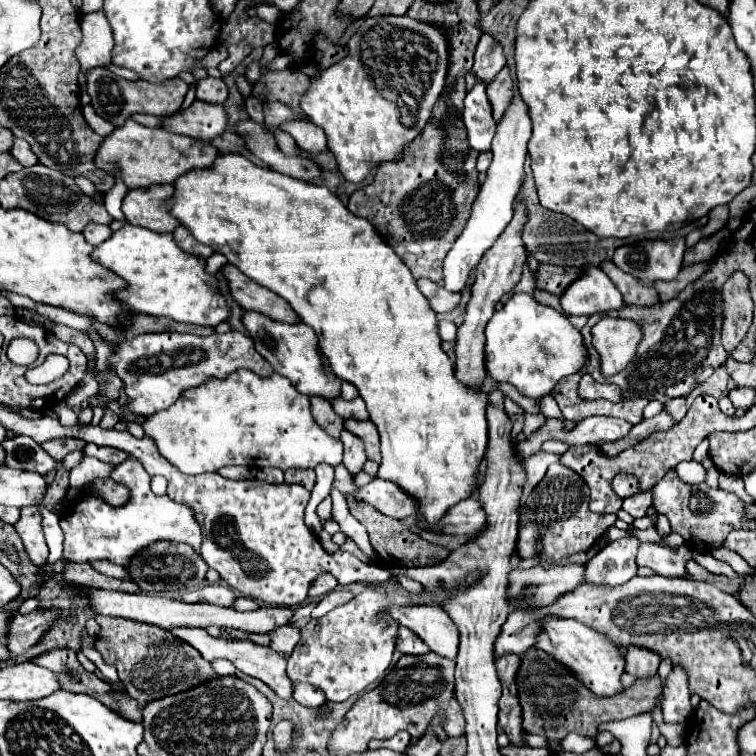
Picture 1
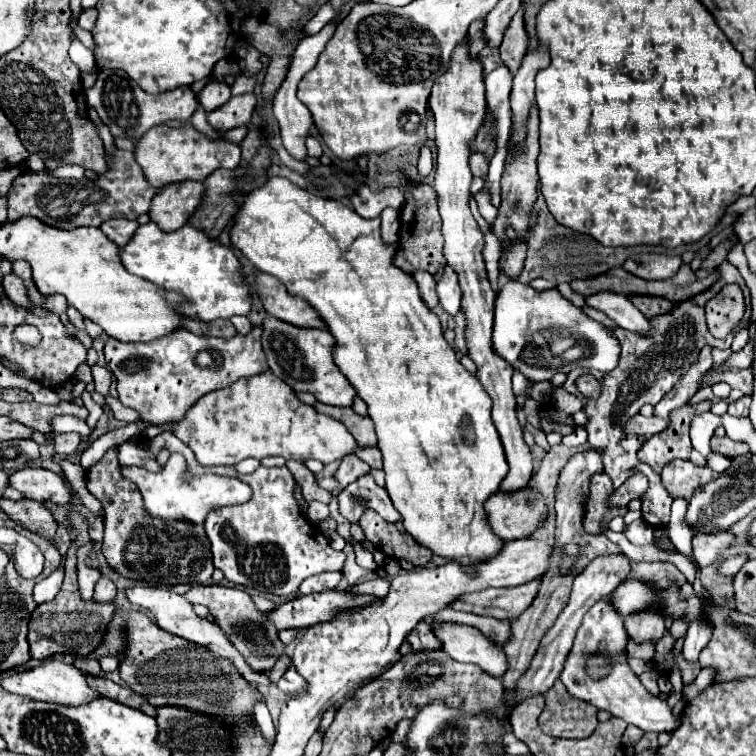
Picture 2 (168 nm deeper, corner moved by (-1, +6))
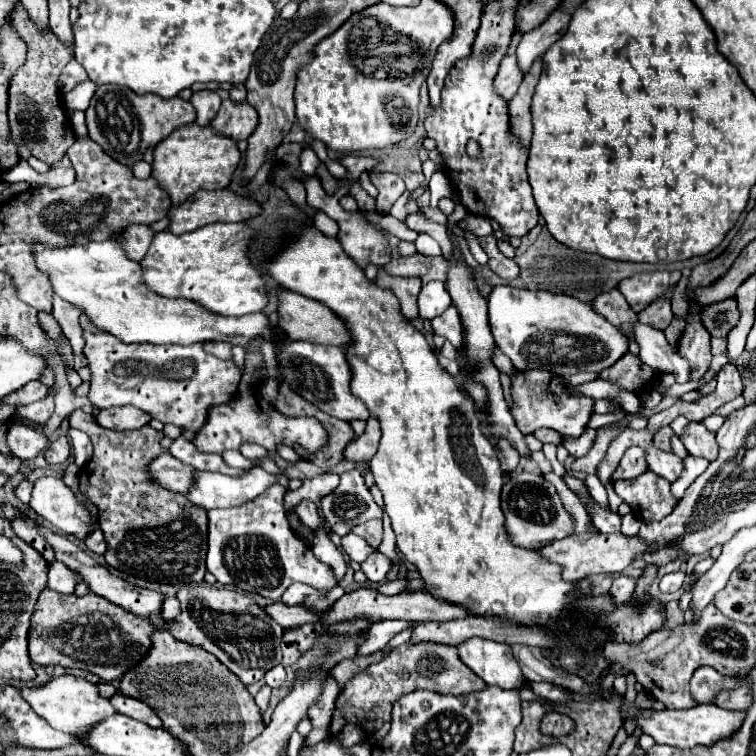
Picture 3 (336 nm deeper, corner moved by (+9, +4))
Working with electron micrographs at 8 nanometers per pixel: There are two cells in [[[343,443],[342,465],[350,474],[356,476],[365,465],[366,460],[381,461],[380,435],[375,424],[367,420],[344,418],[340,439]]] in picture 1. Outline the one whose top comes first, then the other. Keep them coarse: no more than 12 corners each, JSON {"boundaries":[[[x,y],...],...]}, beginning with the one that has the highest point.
{"boundaries":[[[344,418],[343,429],[361,438],[367,460],[381,461],[380,435],[367,420]],[[345,429],[343,462],[356,476],[367,460],[363,441]]]}

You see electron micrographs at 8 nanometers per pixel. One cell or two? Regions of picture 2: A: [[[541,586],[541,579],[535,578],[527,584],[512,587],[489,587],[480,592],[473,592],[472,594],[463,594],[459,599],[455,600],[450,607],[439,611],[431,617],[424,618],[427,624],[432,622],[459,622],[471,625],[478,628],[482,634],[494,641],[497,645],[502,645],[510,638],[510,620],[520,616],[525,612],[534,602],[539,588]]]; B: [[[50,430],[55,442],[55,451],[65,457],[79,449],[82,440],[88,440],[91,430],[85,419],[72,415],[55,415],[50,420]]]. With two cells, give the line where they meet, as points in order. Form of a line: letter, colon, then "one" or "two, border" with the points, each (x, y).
A: two, border (450, 607), (480, 614), (509, 621)
B: two, border (53, 435), (63, 432), (76, 432), (82, 439)

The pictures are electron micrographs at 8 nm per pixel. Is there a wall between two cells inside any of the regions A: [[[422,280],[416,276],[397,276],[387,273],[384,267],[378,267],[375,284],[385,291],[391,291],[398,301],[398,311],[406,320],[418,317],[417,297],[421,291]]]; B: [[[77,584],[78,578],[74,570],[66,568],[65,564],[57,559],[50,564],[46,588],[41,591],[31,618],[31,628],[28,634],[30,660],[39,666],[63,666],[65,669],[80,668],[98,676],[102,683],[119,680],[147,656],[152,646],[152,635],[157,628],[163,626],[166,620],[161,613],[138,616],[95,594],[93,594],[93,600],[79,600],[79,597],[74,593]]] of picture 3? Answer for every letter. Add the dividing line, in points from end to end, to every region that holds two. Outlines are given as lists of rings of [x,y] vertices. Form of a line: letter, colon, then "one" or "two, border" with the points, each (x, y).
A: one
B: two, border (46, 587), (61, 593), (73, 593)

